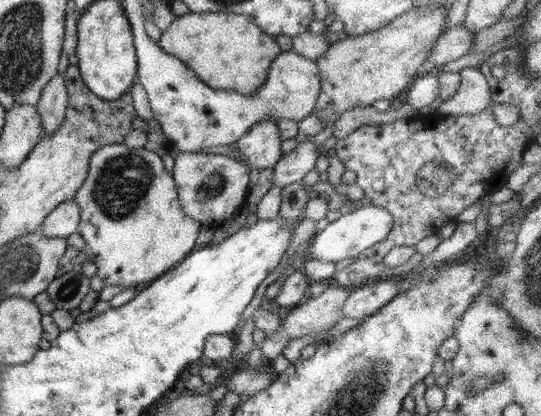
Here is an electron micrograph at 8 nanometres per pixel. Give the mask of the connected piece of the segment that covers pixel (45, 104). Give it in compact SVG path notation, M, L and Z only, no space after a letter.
M55 75L44 86L41 98L36 104L45 134L53 136L65 120L68 107L68 92L64 85L64 75Z

